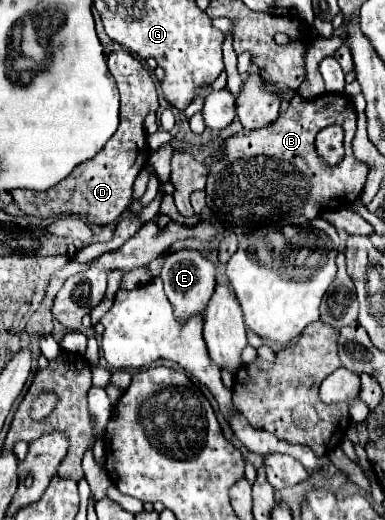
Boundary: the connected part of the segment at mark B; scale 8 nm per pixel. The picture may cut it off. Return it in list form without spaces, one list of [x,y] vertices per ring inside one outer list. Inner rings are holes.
[[[322,94],[316,100],[304,100],[302,96],[294,96],[290,100],[290,106],[286,112],[282,112],[270,126],[264,126],[260,130],[252,130],[246,134],[236,134],[228,138],[222,146],[226,148],[226,158],[214,160],[208,158],[204,164],[210,168],[208,182],[206,182],[206,204],[212,210],[212,214],[224,224],[226,230],[236,234],[246,234],[254,228],[276,224],[284,216],[306,216],[316,218],[318,212],[336,210],[336,208],[348,208],[354,204],[364,188],[368,166],[354,158],[352,154],[352,140],[356,132],[356,106],[350,96],[346,94]],[[332,124],[340,124],[346,132],[344,148],[350,144],[350,152],[346,152],[344,160],[338,166],[326,166],[324,160],[318,156],[314,140],[316,134]]]

